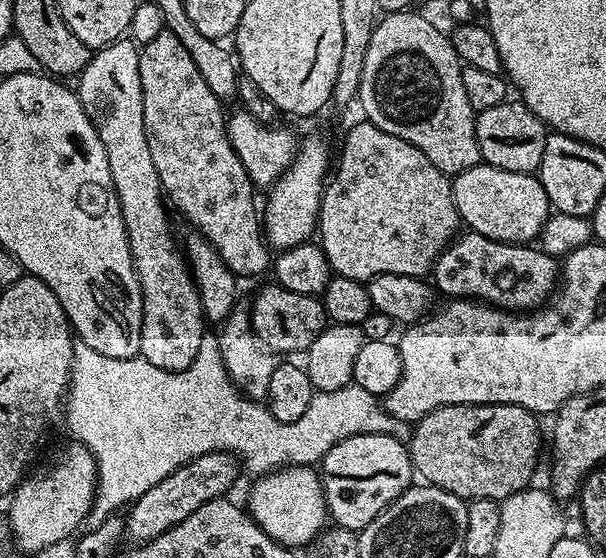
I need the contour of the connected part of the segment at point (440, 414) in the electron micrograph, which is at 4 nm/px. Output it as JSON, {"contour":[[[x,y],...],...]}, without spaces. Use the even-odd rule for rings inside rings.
{"contour":[[[477,402],[470,406],[439,406],[431,410],[424,418],[415,423],[416,432],[410,441],[410,453],[412,464],[417,475],[420,474],[425,483],[442,488],[446,492],[454,492],[458,497],[471,500],[474,498],[494,498],[503,500],[514,496],[518,492],[529,489],[533,485],[532,477],[536,474],[536,465],[540,462],[540,422],[541,419],[533,414],[531,410],[515,406],[514,404],[502,404],[500,402]]]}

